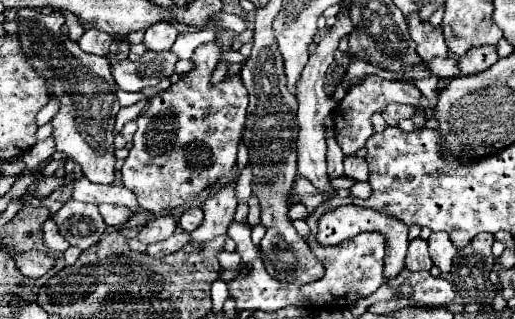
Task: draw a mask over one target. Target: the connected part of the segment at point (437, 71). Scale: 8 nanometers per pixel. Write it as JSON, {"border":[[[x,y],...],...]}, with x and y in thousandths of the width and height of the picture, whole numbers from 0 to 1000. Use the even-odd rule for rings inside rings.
{"border":[[[849,179],[849,185],[833,191],[829,210],[833,210],[833,216],[841,223],[841,235],[849,235],[849,241],[887,241],[887,235],[895,235],[891,216],[887,216],[883,179],[868,179],[868,185]]]}

